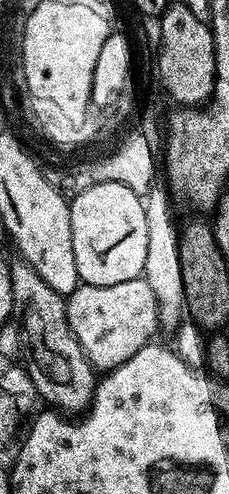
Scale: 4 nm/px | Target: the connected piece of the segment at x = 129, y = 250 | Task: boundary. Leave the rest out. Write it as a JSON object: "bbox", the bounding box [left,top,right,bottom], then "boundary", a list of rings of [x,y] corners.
{"bbox":[69,182,147,286],"boundary":[[[102,182],[88,187],[69,203],[71,242],[79,281],[94,286],[139,279],[143,275],[147,253],[147,225],[143,199],[128,186]]]}

